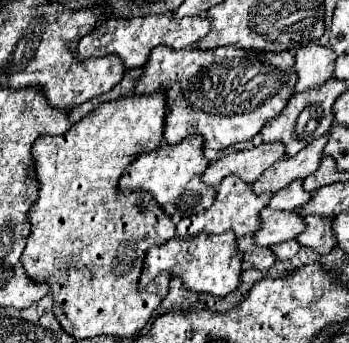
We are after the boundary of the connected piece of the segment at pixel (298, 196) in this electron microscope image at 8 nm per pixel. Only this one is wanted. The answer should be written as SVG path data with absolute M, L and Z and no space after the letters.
M293 181L291 185L287 185L281 191L273 193L273 197L271 197L267 207L275 209L275 211L293 211L293 209L305 205L311 199L311 193L303 191L301 183L303 181Z

